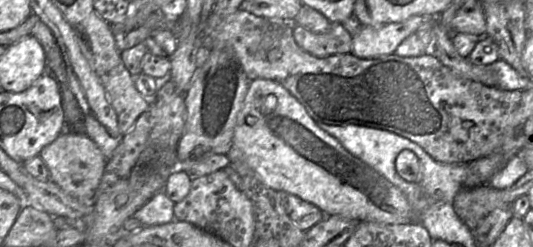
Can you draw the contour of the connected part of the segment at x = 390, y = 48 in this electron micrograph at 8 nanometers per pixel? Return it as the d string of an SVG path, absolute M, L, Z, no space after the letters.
M412 16L402 22L389 23L380 27L362 26L357 34L352 36L352 51L351 53L359 58L372 59L381 56L393 54L399 44L405 40L408 36L415 33L414 29L425 22L426 18L438 18L438 17L424 17L424 16Z

